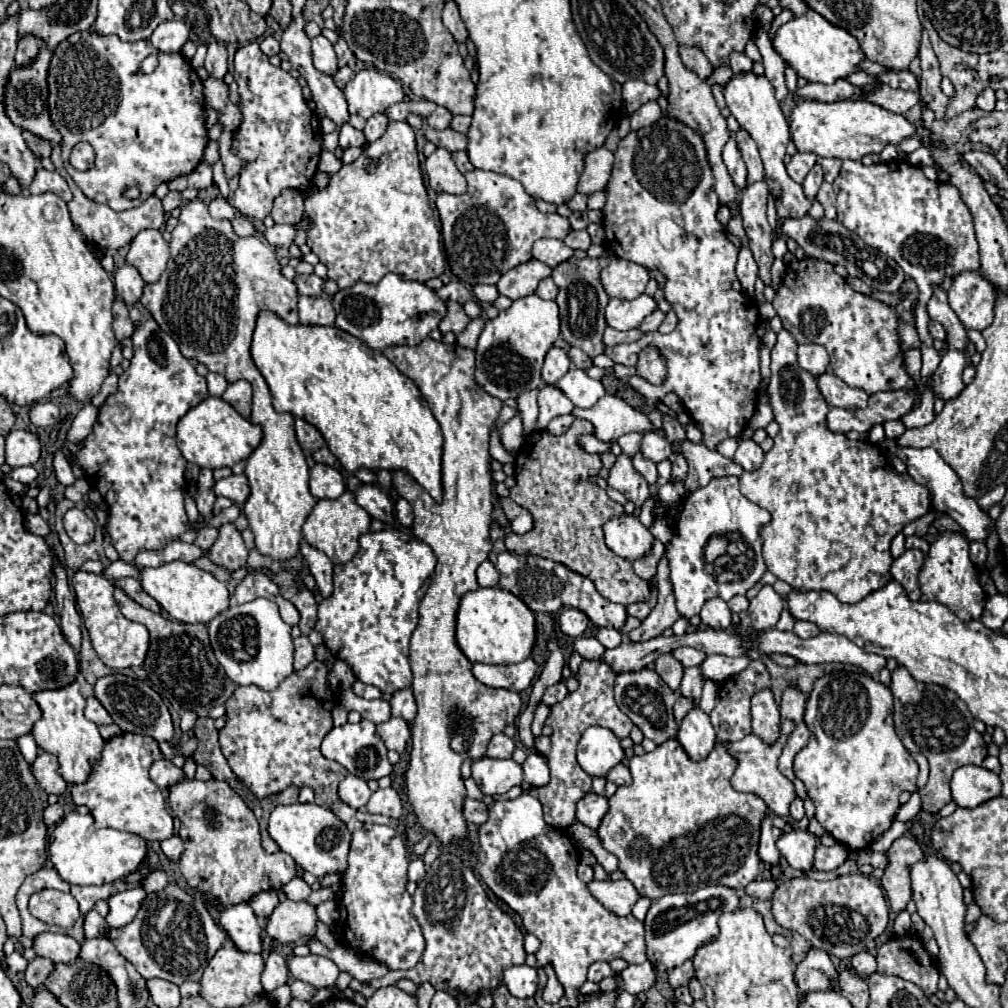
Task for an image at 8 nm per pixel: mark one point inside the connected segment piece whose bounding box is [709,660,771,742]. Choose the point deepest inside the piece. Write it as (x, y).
(731, 718)

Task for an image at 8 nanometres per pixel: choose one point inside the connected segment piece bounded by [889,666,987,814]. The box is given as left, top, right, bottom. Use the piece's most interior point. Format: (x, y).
(932, 721)

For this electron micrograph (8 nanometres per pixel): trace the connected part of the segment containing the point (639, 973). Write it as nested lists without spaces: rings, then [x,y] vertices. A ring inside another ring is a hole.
[[[651,962],[627,966],[619,976],[621,976],[621,988],[633,996],[647,992],[655,984],[655,970]]]

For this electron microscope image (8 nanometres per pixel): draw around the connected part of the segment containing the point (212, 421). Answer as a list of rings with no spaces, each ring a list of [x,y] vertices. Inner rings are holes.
[[[205,398],[193,406],[177,424],[177,448],[181,450],[187,462],[193,462],[201,468],[223,468],[233,466],[241,460],[247,460],[249,454],[261,442],[261,428],[245,420],[231,404],[223,398]]]

